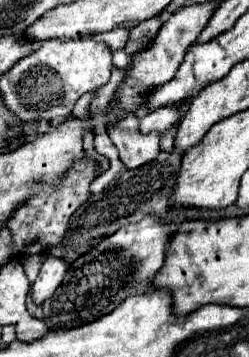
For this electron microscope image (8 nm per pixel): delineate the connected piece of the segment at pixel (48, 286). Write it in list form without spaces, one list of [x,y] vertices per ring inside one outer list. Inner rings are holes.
[[[46,256],[40,274],[36,278],[36,282],[32,284],[32,296],[34,302],[44,302],[48,296],[52,296],[52,292],[60,286],[62,278],[66,274],[66,262],[56,258],[56,256]]]

